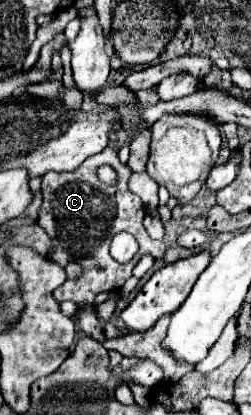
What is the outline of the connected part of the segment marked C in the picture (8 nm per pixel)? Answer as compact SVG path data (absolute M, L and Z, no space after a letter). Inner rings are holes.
M114 133L110 137L108 149L102 153L96 153L84 161L74 171L68 173L46 173L42 177L42 205L38 209L38 225L50 235L52 239L52 251L48 251L48 259L52 263L58 263L60 267L66 267L68 263L78 263L82 267L82 277L78 279L66 279L60 287L54 289L52 297L56 301L74 301L78 305L92 307L92 301L102 291L120 291L124 281L132 275L134 265L138 259L146 253L150 253L154 259L162 257L166 247L164 241L154 241L146 233L142 219L144 219L144 203L138 195L134 195L128 189L128 177L130 169L128 165L122 165L118 159L118 153L114 151ZM102 165L110 165L118 173L116 185L106 185L98 179L96 169ZM126 231L136 237L138 241L138 253L128 263L118 263L108 253L110 241L116 233Z

